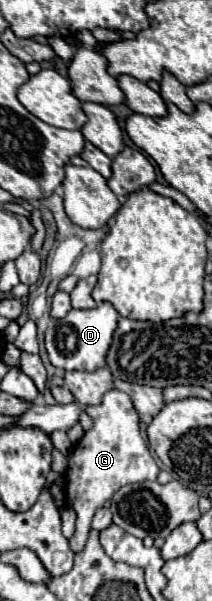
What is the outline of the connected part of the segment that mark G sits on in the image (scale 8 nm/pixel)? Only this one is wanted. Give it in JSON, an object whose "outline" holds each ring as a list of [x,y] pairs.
{"outline":[[[111,389],[109,393],[105,393],[99,405],[87,407],[85,411],[93,419],[93,427],[85,431],[85,435],[73,447],[69,455],[69,467],[65,471],[67,501],[77,513],[75,533],[69,539],[69,547],[73,553],[85,547],[95,511],[103,507],[103,503],[111,499],[115,491],[119,491],[129,483],[155,481],[159,475],[159,467],[141,435],[139,413],[127,393]]]}

